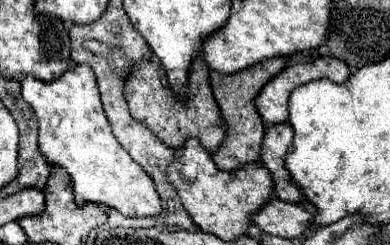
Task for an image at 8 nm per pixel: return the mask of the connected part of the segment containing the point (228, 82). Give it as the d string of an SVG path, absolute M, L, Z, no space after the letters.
M273 58L267 60L263 64L257 64L253 68L247 68L245 72L237 72L237 74L221 74L221 72L211 72L211 88L215 94L215 100L221 108L221 114L225 116L227 122L227 138L223 140L221 148L215 152L213 160L221 170L237 170L241 166L247 164L257 164L261 158L261 142L263 142L263 134L265 134L265 122L261 120L261 116L257 114L255 108L255 98L261 92L261 88L275 78L283 68L287 66L285 58Z

